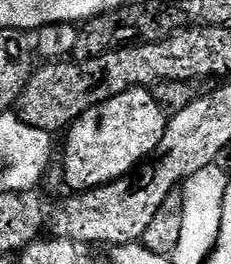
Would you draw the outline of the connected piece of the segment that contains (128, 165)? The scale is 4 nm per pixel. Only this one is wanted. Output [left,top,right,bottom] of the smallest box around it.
[65,87,167,189]

